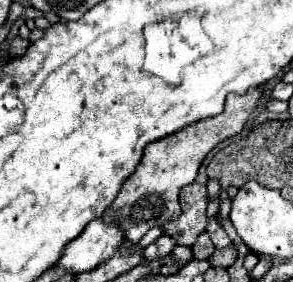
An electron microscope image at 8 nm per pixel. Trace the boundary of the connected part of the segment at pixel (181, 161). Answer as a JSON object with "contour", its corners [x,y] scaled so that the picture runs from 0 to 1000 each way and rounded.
{"contour":[[[894,298],[840,333],[785,333],[771,340],[771,383],[758,404],[717,426],[676,426],[669,440],[648,440],[614,468],[594,468],[594,482],[567,482],[553,496],[512,504],[498,518],[471,610],[457,610],[457,624],[444,624],[444,638],[410,667],[396,709],[375,723],[375,738],[355,752],[348,773],[362,787],[389,780],[423,816],[430,844],[451,858],[471,858],[512,809],[608,773],[621,759],[608,716],[614,674],[669,638],[689,567],[744,504],[826,468],[867,383],[881,376],[901,312],[908,305]]]}

